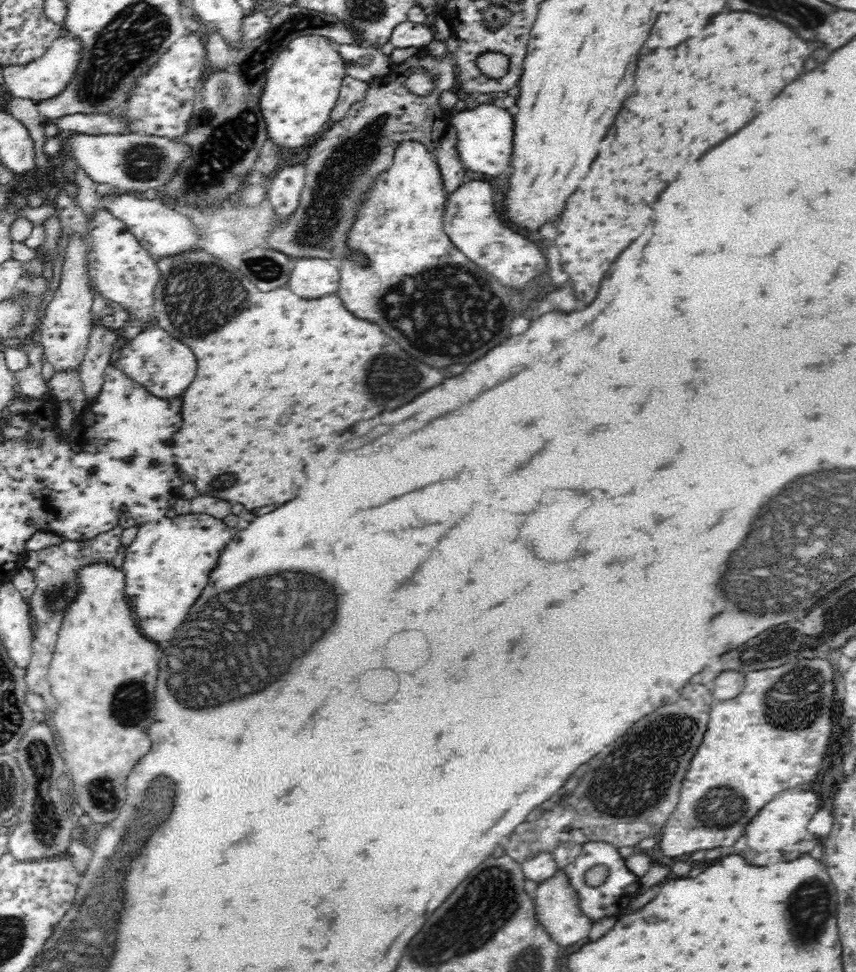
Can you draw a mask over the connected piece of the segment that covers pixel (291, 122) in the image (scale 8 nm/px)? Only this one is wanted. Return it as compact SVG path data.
M312 32L294 38L278 53L269 70L261 98L269 138L293 149L302 147L311 136L322 134L330 128L332 111L338 102L344 79L348 76L339 46L342 44L329 36Z

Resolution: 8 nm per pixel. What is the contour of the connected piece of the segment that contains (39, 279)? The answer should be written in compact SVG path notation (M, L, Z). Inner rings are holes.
M24 269L20 278L14 282L14 286L10 288L11 292L6 294L6 298L1 302L6 301L10 303L11 306L19 306L21 308L21 313L12 320L8 332L6 332L5 338L12 338L12 340L18 340L20 346L26 354L29 354L30 351L38 349L40 351L40 361L42 361L42 368L40 368L40 373L45 380L50 378L55 372L55 368L52 366L52 363L45 357L43 354L42 344L41 344L41 326L43 325L45 314L48 313L48 304L44 304L44 296L48 294L50 290L50 280L43 276L41 273L42 270L29 270Z

